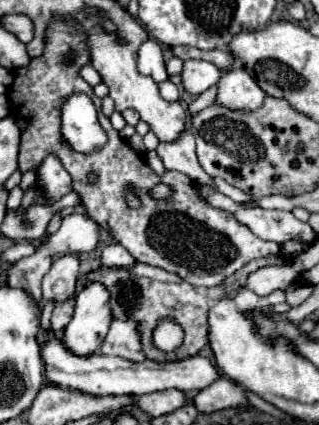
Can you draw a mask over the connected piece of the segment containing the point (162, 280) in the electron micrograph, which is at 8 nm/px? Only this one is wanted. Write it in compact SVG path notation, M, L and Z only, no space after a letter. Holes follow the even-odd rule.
M137 261L135 265L131 265L127 269L117 269L111 275L101 275L97 271L79 275L75 293L79 293L79 289L85 289L85 285L89 285L89 283L101 283L101 285L107 287L109 297L111 297L109 307L111 307L113 319L127 317L127 321L135 321L139 325L139 335L141 335L143 351L145 351L147 359L159 361L159 363L163 363L163 361L181 361L181 359L197 355L209 343L209 323L207 323L209 303L207 303L207 297L201 291L197 291L193 285L183 281L179 275ZM165 315L171 315L185 331L183 345L173 353L161 353L151 343L151 331L153 331L157 319L165 317Z

